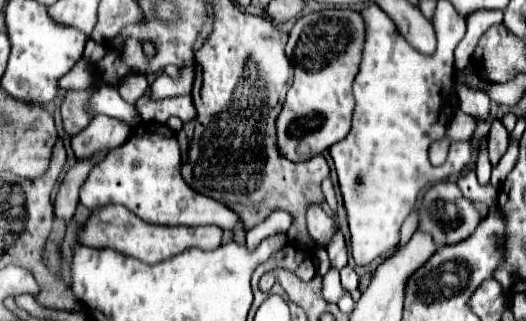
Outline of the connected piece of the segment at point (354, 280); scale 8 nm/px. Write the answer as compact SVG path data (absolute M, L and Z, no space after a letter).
M344 266L340 270L340 278L342 278L342 288L344 290L356 290L358 288L358 274L350 266Z

